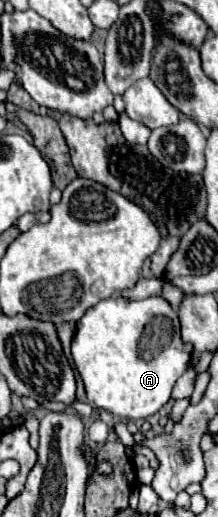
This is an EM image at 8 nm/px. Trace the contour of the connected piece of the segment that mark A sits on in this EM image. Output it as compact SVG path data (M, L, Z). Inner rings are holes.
M122 297L102 299L78 321L76 335L72 339L72 357L84 381L88 401L126 419L146 419L158 413L170 401L174 383L186 373L192 361L190 351L186 351L180 339L178 315L162 297L148 297L142 301L126 301ZM158 315L172 321L174 335L158 357L142 359L138 355L138 339L144 327Z

